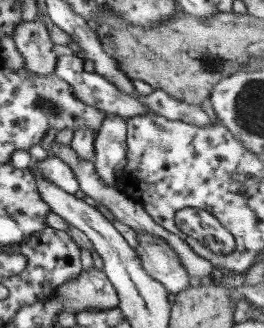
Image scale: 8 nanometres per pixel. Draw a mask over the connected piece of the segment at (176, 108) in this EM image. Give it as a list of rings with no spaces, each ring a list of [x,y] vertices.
[[[156,89],[149,95],[140,95],[137,99],[149,107],[149,112],[157,113],[169,120],[181,120],[195,126],[214,125],[202,107],[179,101],[161,89]]]

